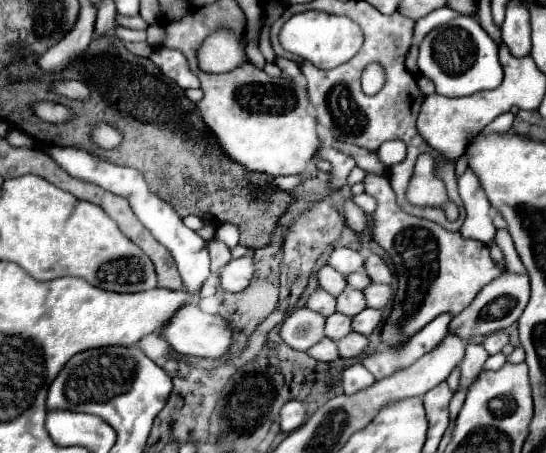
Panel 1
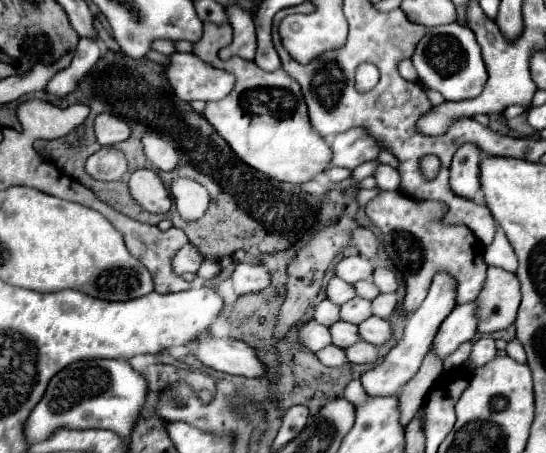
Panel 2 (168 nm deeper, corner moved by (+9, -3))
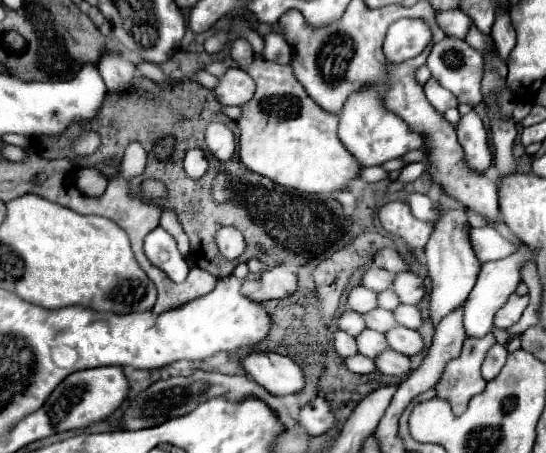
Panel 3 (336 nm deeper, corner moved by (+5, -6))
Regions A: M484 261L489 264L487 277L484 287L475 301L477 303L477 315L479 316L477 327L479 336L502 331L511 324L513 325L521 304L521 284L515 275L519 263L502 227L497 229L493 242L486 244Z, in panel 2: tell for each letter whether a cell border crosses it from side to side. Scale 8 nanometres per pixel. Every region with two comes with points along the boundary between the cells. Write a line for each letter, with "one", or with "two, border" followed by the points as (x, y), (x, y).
A: two, border (489, 264), (502, 267), (514, 275)

